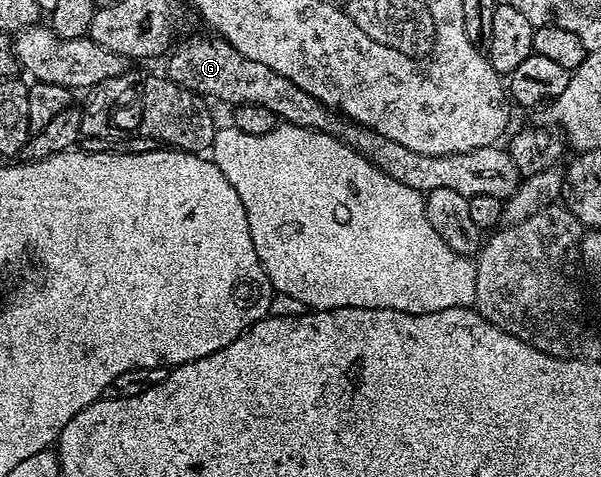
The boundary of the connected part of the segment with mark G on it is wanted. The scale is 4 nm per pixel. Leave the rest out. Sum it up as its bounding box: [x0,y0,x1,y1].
[169,35,520,199]

